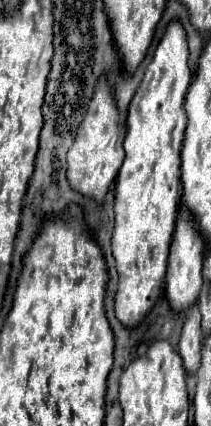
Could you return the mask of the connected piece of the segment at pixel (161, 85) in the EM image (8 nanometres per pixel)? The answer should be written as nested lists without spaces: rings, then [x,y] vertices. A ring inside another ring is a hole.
[[[178,21],[170,23],[166,35],[154,51],[144,79],[132,97],[128,111],[128,131],[124,139],[126,159],[116,179],[116,223],[112,233],[112,253],[118,269],[118,289],[114,309],[120,323],[130,329],[150,313],[154,301],[164,293],[164,277],[174,225],[180,207],[180,149],[186,129],[184,97],[190,87],[188,43]]]

